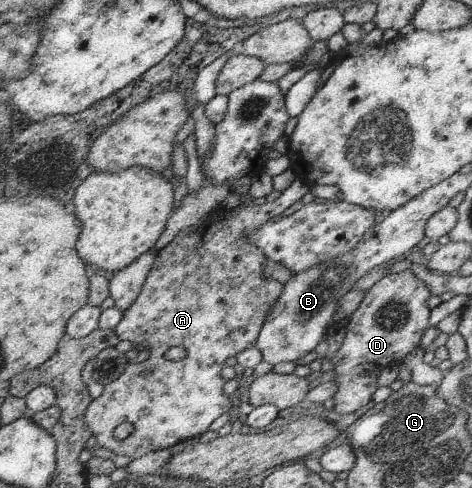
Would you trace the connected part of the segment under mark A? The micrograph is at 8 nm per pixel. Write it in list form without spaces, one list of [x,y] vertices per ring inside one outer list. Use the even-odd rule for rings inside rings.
[[[296,176],[294,182],[274,202],[261,205],[252,202],[248,206],[234,207],[231,210],[217,208],[216,217],[208,215],[204,226],[180,232],[162,252],[156,254],[156,260],[145,276],[136,300],[124,312],[120,323],[113,330],[120,340],[132,344],[133,354],[148,352],[150,357],[140,362],[140,366],[132,366],[126,378],[106,382],[102,394],[91,399],[85,410],[86,424],[114,454],[128,455],[135,459],[146,452],[164,450],[180,442],[196,441],[222,414],[230,412],[232,399],[224,394],[225,381],[221,375],[224,362],[243,350],[256,346],[260,330],[270,316],[272,306],[282,296],[282,285],[264,276],[267,264],[264,252],[253,241],[249,241],[248,236],[254,230],[262,228],[270,218],[280,217],[286,208],[298,202],[309,189],[309,184]],[[172,346],[182,346],[186,350],[186,356],[177,362],[167,360],[166,350],[170,350]],[[153,368],[156,370],[155,376],[150,374],[152,378],[149,380],[143,378],[142,372],[150,372]],[[124,422],[129,422],[134,430],[125,439],[118,440],[112,432],[118,424]]]

